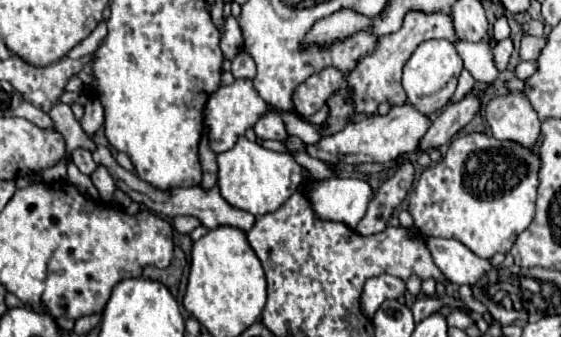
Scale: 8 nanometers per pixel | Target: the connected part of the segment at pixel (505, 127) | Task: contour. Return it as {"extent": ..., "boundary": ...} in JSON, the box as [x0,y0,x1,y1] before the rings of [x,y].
{"extent":[485,90,541,146],"boundary":[[[513,90],[489,100],[485,106],[485,118],[491,126],[493,136],[499,140],[515,140],[521,146],[533,146],[541,134],[541,120],[523,90]]]}

